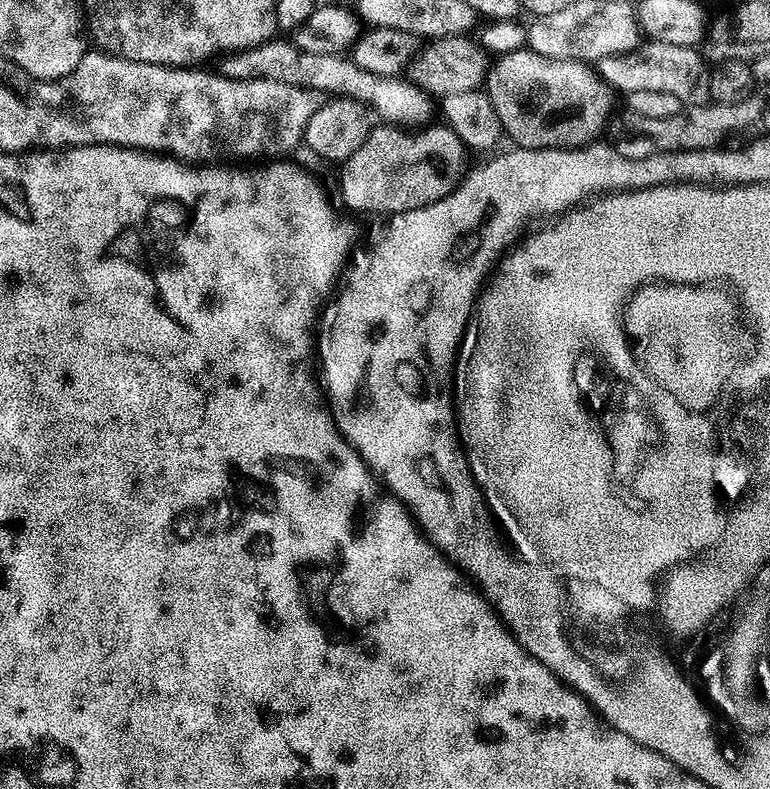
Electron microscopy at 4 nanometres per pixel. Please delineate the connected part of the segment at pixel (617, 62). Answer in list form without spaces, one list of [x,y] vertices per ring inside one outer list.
[[[657,40],[644,42],[632,52],[616,53],[597,60],[594,68],[600,80],[617,93],[658,90],[665,94],[674,94],[686,106],[706,104],[712,100],[710,68],[703,55],[695,47],[670,46]]]

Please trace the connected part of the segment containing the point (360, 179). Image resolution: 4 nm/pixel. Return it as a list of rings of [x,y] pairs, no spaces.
[[[432,122],[415,130],[381,123],[373,127],[371,134],[354,150],[354,154],[339,165],[340,200],[352,212],[384,212],[395,214],[406,210],[418,210],[446,198],[464,179],[466,149],[454,130],[443,122]]]

